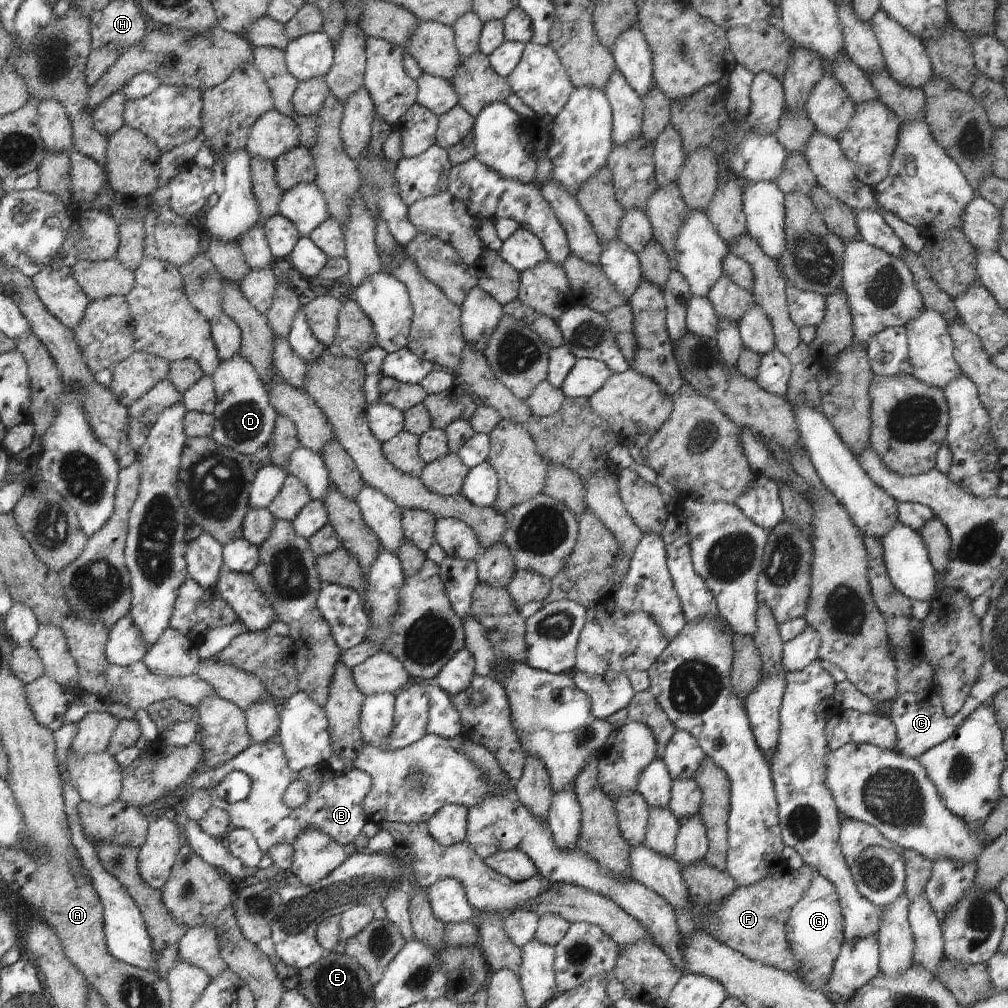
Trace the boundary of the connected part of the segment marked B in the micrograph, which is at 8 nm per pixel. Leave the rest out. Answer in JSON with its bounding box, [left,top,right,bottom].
[188,741,372,853]

